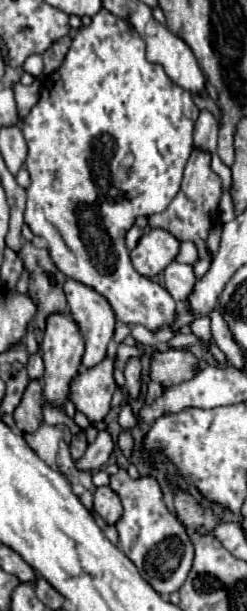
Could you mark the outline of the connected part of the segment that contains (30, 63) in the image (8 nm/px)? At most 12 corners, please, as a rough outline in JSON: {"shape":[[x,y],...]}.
{"shape":[[29,56],[23,70],[41,80],[43,60],[41,56]]}

